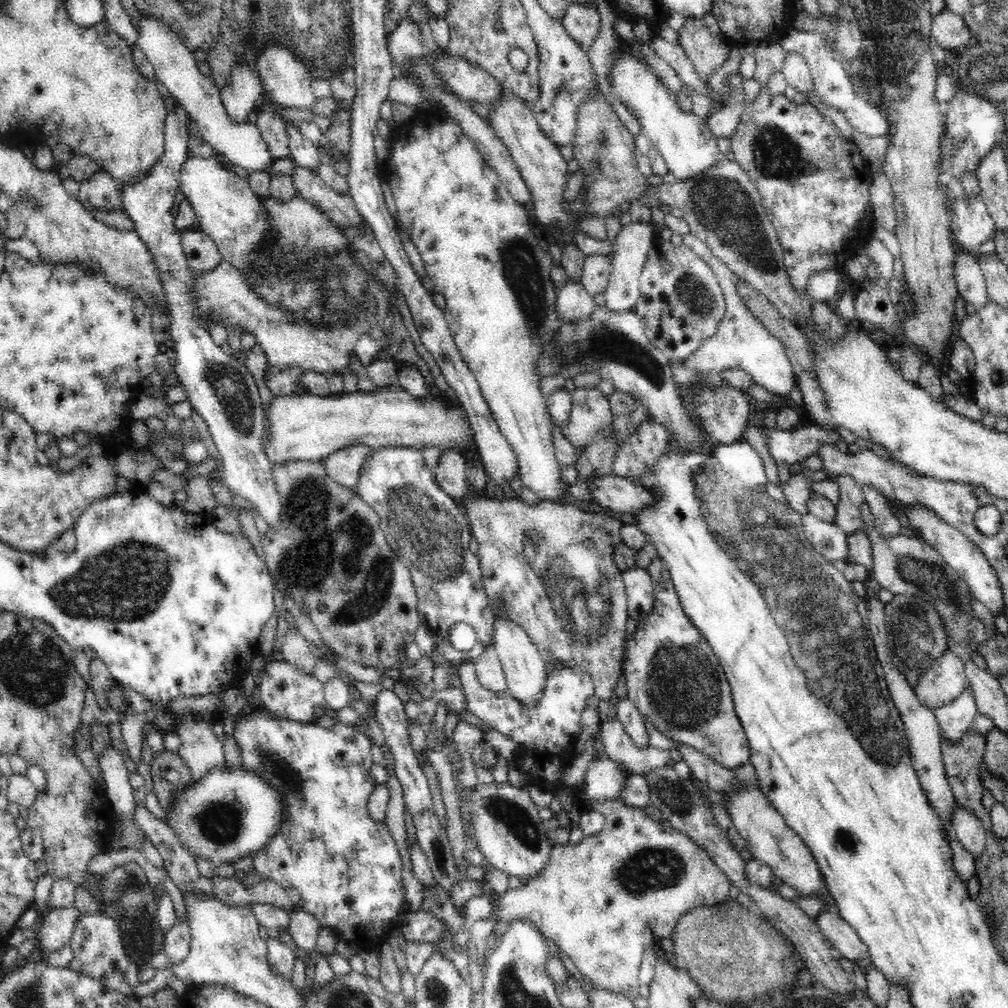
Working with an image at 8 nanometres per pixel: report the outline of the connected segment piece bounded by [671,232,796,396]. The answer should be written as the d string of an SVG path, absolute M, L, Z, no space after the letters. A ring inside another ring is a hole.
M691 232L682 235L683 244L687 245L696 255L700 256L714 272L722 293L724 294L725 315L717 326L716 332L702 341L702 344L688 355L683 363L671 366L672 378L679 394L682 388L692 388L700 382L700 374L718 374L720 370L742 369L748 373L757 384L763 386L772 394L788 396L796 384L796 376L785 346L750 312L744 301L736 292L736 274L730 271L728 265L718 259L700 240Z

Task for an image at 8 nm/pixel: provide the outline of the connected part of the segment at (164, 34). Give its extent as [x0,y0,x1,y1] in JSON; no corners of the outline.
[138,13,275,173]

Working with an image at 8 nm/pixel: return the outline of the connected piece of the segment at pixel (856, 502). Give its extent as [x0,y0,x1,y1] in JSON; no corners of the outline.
[835,476,865,536]

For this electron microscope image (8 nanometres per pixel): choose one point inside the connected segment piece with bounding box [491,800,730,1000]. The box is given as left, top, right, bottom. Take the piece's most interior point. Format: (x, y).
(604, 901)

